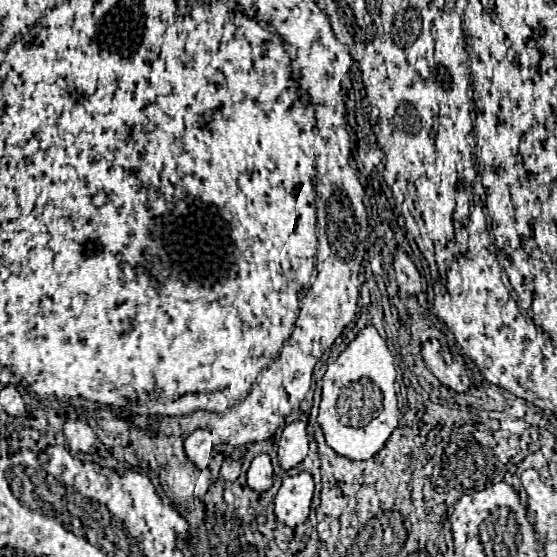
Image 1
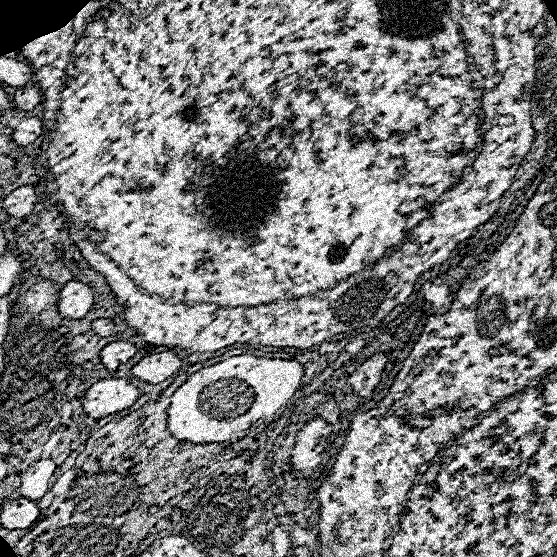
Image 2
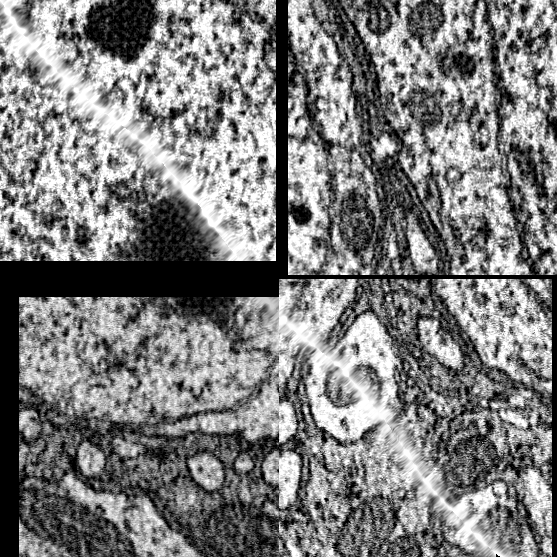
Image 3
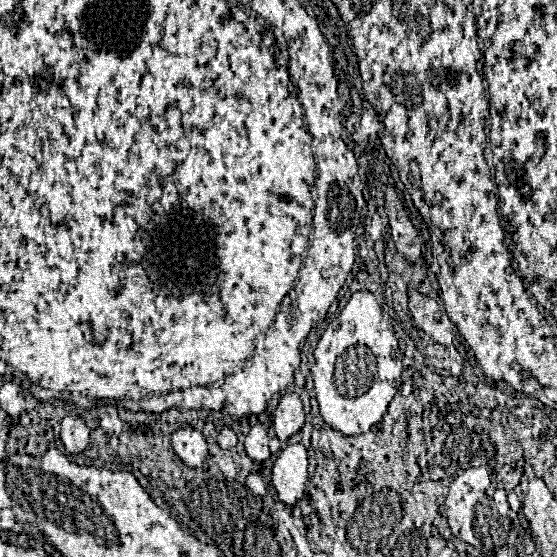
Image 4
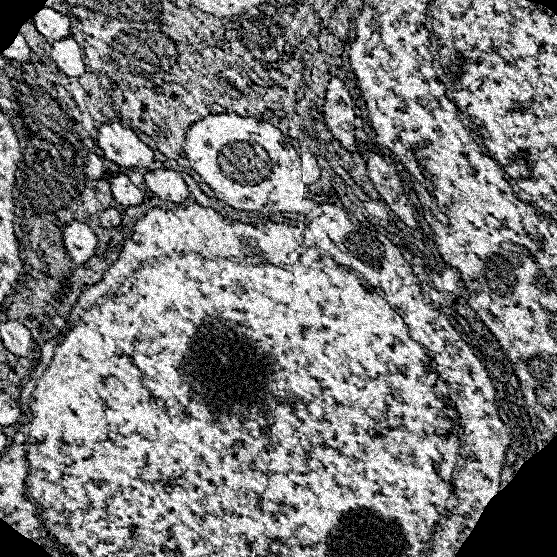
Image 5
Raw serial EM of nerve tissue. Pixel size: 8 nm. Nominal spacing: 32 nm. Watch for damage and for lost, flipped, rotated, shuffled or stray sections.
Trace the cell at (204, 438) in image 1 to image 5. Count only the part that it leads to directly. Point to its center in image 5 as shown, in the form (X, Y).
(80, 243)

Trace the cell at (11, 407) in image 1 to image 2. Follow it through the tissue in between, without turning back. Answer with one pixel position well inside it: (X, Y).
(28, 130)

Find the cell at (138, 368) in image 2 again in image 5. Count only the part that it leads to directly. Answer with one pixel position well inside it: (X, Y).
(168, 186)

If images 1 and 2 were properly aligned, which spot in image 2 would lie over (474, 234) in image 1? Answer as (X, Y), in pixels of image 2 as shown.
(438, 427)

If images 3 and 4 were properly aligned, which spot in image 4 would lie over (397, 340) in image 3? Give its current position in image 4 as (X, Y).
(393, 319)

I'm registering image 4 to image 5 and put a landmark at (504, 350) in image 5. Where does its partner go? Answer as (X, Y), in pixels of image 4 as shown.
(351, 37)

